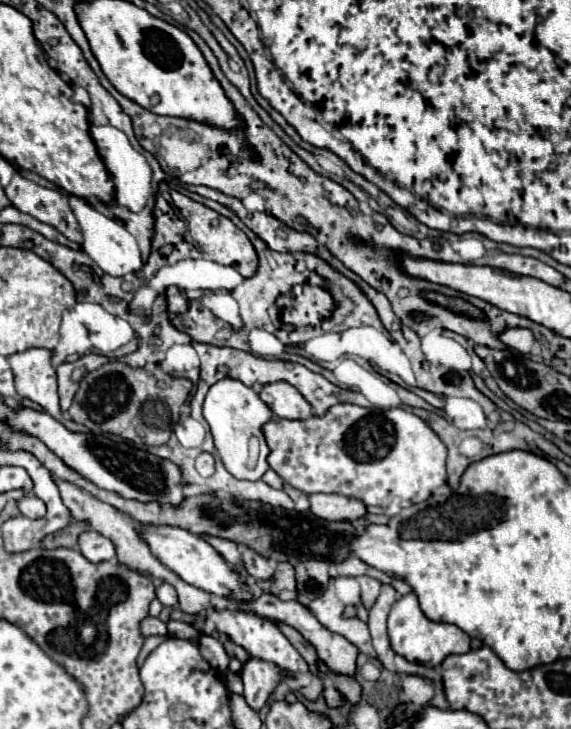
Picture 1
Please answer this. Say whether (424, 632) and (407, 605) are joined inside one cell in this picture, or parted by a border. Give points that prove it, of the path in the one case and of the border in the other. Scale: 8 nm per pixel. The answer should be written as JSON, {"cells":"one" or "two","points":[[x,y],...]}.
{"cells":"one","points":[[414,622]]}

